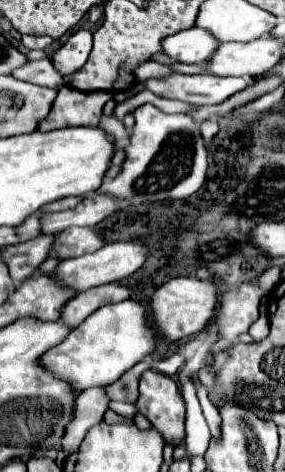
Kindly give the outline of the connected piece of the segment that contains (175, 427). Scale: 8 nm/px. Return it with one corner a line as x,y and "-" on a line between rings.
145,370
139,380
139,400
137,400
139,412
163,434
165,442
171,446
181,446
185,438
185,400
181,396
181,390
177,388
177,382
157,370

